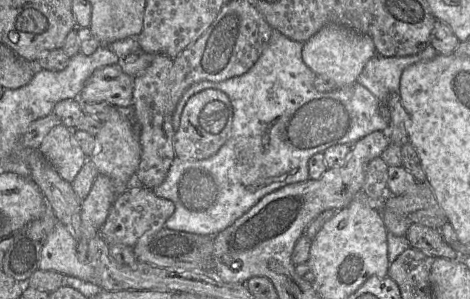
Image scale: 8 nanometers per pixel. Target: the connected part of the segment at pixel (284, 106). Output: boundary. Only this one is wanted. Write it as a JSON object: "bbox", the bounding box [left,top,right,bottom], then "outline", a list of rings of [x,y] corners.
{"bbox":[152,29,438,236],"outline":[[[272,29],[267,47],[246,73],[220,82],[203,80],[184,91],[173,113],[174,131],[179,128],[181,113],[189,98],[205,89],[217,89],[228,96],[233,108],[233,122],[228,140],[215,155],[195,161],[175,157],[164,182],[152,189],[157,197],[168,199],[175,205],[174,213],[165,222],[165,228],[215,236],[232,225],[265,195],[310,179],[308,162],[314,154],[323,153],[337,144],[355,144],[374,131],[390,127],[390,110],[384,105],[381,115],[380,104],[386,104],[391,95],[399,93],[401,75],[406,67],[429,61],[438,55],[430,45],[412,56],[383,57],[376,54],[366,63],[357,82],[330,92],[318,92],[313,86],[316,74],[302,60],[303,44]]]}

